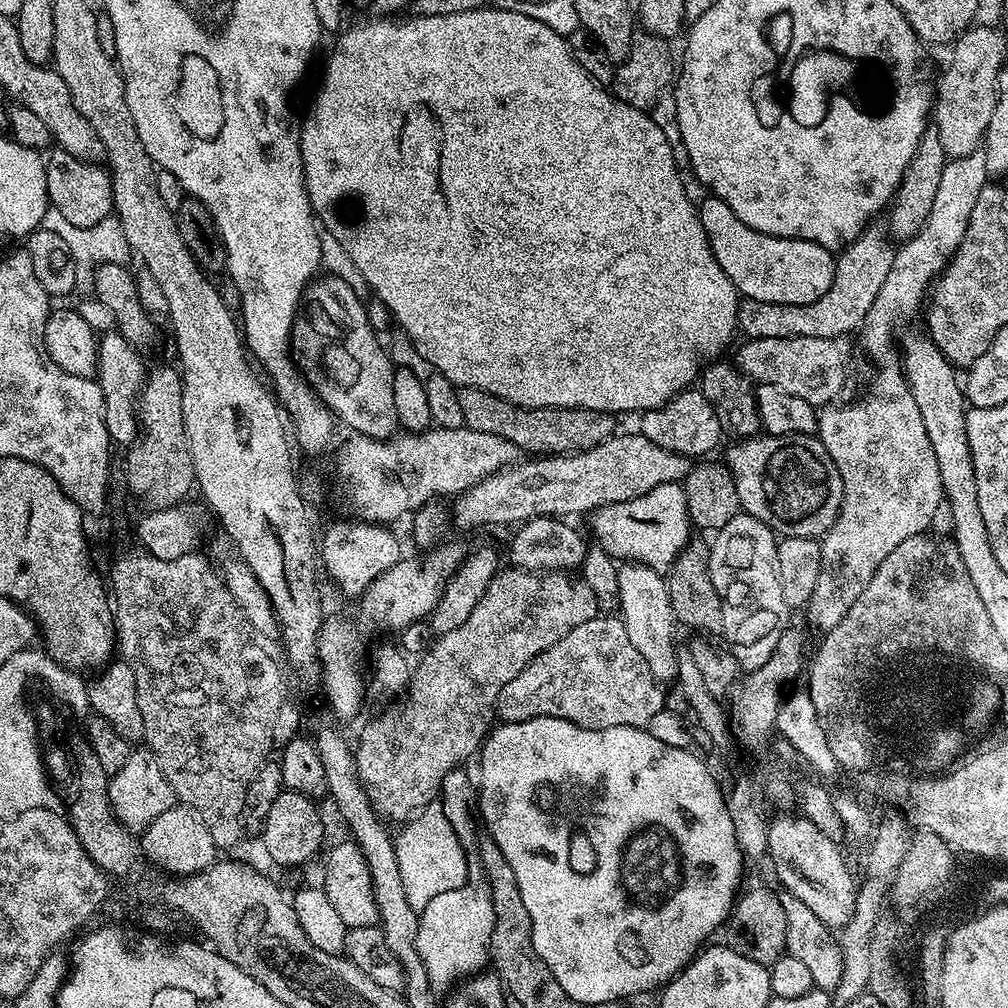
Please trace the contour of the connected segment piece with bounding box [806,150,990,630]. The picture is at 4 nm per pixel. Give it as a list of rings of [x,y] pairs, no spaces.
[[[977,150],[965,156],[957,156],[949,159],[948,164],[942,170],[942,178],[938,178],[938,191],[936,191],[934,197],[934,206],[930,206],[930,218],[926,218],[926,226],[922,226],[922,230],[914,239],[903,241],[896,248],[896,257],[892,263],[890,274],[886,274],[886,282],[882,282],[882,290],[878,290],[878,298],[874,298],[874,302],[870,306],[870,310],[866,314],[863,324],[858,329],[858,337],[860,336],[860,344],[864,347],[865,354],[880,367],[876,372],[876,377],[872,380],[872,396],[858,401],[853,408],[825,406],[819,409],[818,435],[821,442],[826,446],[830,458],[836,463],[836,472],[842,478],[842,486],[844,487],[844,497],[840,503],[840,513],[836,515],[836,521],[832,529],[822,538],[820,545],[820,549],[822,550],[822,566],[818,566],[818,583],[814,585],[812,601],[808,603],[806,609],[807,615],[812,615],[813,622],[820,627],[820,630],[827,630],[838,626],[838,622],[842,622],[846,610],[850,610],[850,606],[854,606],[858,594],[862,594],[862,590],[866,590],[866,582],[870,582],[870,578],[874,578],[878,566],[882,566],[882,558],[886,558],[886,554],[890,554],[890,550],[894,550],[894,546],[900,545],[901,542],[906,542],[906,538],[927,533],[931,529],[928,527],[931,526],[932,519],[936,516],[936,511],[939,508],[941,511],[942,501],[944,500],[944,483],[942,482],[942,474],[938,474],[938,458],[934,458],[934,450],[930,447],[930,438],[926,434],[926,426],[922,422],[922,414],[918,414],[918,402],[914,402],[914,394],[908,388],[907,380],[904,379],[902,356],[898,351],[897,345],[894,343],[894,336],[892,340],[892,331],[895,330],[896,324],[902,323],[903,320],[912,320],[919,312],[921,315],[922,309],[926,304],[926,297],[929,295],[936,277],[944,271],[945,264],[951,260],[952,253],[958,250],[962,238],[966,238],[966,226],[970,222],[970,213],[974,210],[974,202],[978,202],[978,194],[982,194],[982,190],[988,183],[990,183],[990,173],[986,166],[986,156],[983,151]]]

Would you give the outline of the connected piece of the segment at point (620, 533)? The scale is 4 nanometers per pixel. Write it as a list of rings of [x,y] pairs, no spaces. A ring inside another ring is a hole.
[[[680,482],[654,486],[638,498],[604,504],[591,513],[595,543],[620,562],[639,562],[661,574],[667,573],[690,539],[690,521],[684,485]]]

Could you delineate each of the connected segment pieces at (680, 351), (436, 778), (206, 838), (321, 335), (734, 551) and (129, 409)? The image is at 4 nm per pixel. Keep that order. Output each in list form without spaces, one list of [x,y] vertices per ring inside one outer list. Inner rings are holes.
[[[487,6],[466,13],[446,14],[445,17],[417,16],[408,18],[408,21],[396,20],[400,18],[372,18],[369,19],[372,20],[369,24],[345,27],[339,33],[340,41],[324,64],[324,77],[320,80],[320,89],[317,90],[316,97],[313,98],[312,105],[304,116],[304,125],[299,125],[298,128],[304,167],[304,188],[308,192],[312,210],[316,213],[323,231],[333,235],[342,244],[354,266],[361,271],[371,295],[388,307],[397,325],[400,323],[399,331],[410,338],[418,354],[422,354],[422,358],[426,358],[426,362],[430,362],[430,366],[437,373],[444,375],[455,386],[481,388],[498,398],[509,400],[520,408],[589,408],[613,414],[621,414],[620,412],[643,414],[650,408],[661,408],[667,400],[672,400],[679,392],[685,391],[691,385],[688,384],[691,380],[693,383],[700,376],[706,362],[724,356],[722,354],[727,350],[728,343],[738,336],[736,319],[742,297],[714,258],[710,242],[706,238],[706,230],[702,230],[697,205],[684,193],[681,169],[672,157],[671,146],[666,136],[653,122],[651,115],[647,111],[635,109],[634,106],[620,101],[605,85],[595,84],[574,58],[565,37],[550,30],[549,26],[544,26],[542,22],[536,22],[534,18],[504,8]]]
[[[501,567],[490,582],[490,586],[486,586],[486,594],[482,594],[482,599],[478,601],[478,606],[474,606],[474,610],[470,613],[470,618],[466,618],[466,622],[462,622],[462,626],[458,626],[458,630],[450,630],[450,634],[445,636],[436,636],[433,639],[433,644],[431,641],[427,651],[417,659],[421,660],[414,664],[411,669],[408,677],[408,687],[402,698],[400,698],[404,700],[390,705],[381,716],[374,717],[361,730],[360,745],[357,743],[354,748],[356,773],[370,798],[372,809],[375,812],[379,812],[385,821],[400,820],[399,822],[404,822],[422,811],[427,804],[433,803],[441,795],[443,780],[446,776],[452,771],[459,769],[464,764],[463,760],[468,760],[471,756],[473,759],[477,755],[478,749],[483,745],[488,733],[492,731],[494,721],[497,719],[496,703],[498,702],[498,694],[502,694],[502,686],[506,686],[506,682],[510,682],[510,678],[518,678],[518,674],[522,674],[522,670],[526,670],[528,663],[539,652],[550,650],[550,646],[554,646],[554,642],[562,642],[562,638],[566,638],[566,634],[570,634],[570,630],[574,630],[574,626],[582,626],[582,622],[594,619],[597,614],[598,605],[594,590],[590,589],[579,575],[569,574],[568,572],[537,574],[535,572],[526,572],[523,568]]]
[[[175,803],[166,814],[158,814],[154,822],[144,829],[138,840],[145,861],[157,864],[162,871],[173,877],[192,876],[195,872],[206,870],[218,859],[218,849],[214,838],[210,838],[210,830],[206,830],[206,822],[194,809],[182,803]]]
[[[320,274],[304,290],[302,311],[294,325],[294,348],[300,351],[298,368],[312,389],[338,418],[357,436],[369,436],[375,440],[387,440],[397,431],[396,411],[394,410],[394,365],[389,353],[380,345],[377,329],[370,326],[365,301],[343,280],[329,274]]]
[[[737,514],[730,522],[726,522],[726,526],[722,526],[720,531],[711,537],[710,547],[708,549],[708,561],[710,562],[710,578],[714,582],[714,590],[718,594],[718,598],[722,602],[722,622],[724,623],[724,631],[722,633],[723,639],[729,640],[731,645],[730,651],[736,657],[739,667],[745,673],[758,670],[770,658],[770,654],[776,652],[778,642],[782,638],[782,634],[789,627],[788,616],[790,616],[790,609],[786,606],[786,598],[782,598],[782,586],[778,586],[778,562],[776,561],[776,545],[778,543],[777,533],[773,532],[771,528],[767,528],[761,520],[749,516],[747,514]]]
[[[117,330],[104,332],[96,345],[95,379],[100,385],[104,399],[106,430],[113,441],[131,441],[138,432],[138,397],[146,375],[146,364],[140,361],[139,354],[141,353],[138,348]]]

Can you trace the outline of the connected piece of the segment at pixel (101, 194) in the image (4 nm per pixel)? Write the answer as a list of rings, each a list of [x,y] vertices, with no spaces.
[[[59,147],[52,151],[47,153],[44,166],[49,205],[57,208],[66,222],[83,228],[94,226],[102,222],[102,218],[113,215],[112,177],[107,167],[96,162],[79,160],[74,154]]]

